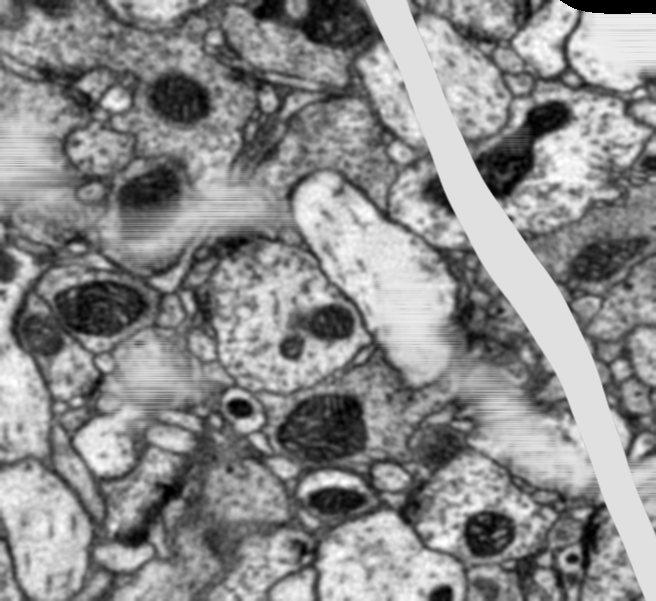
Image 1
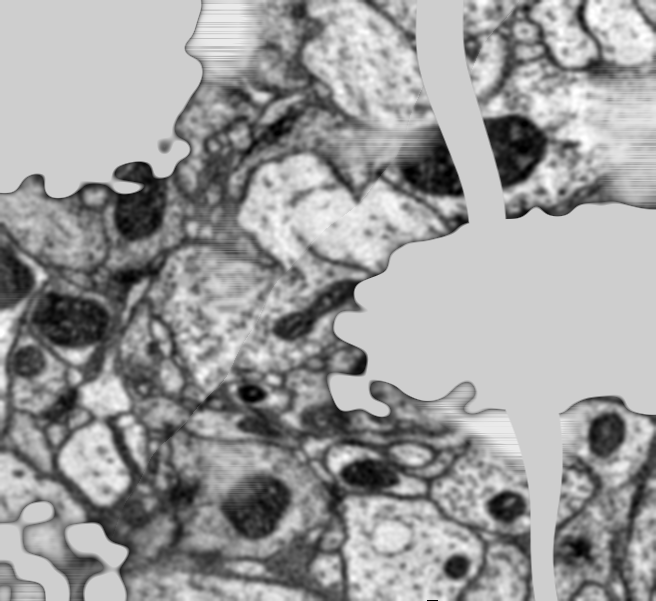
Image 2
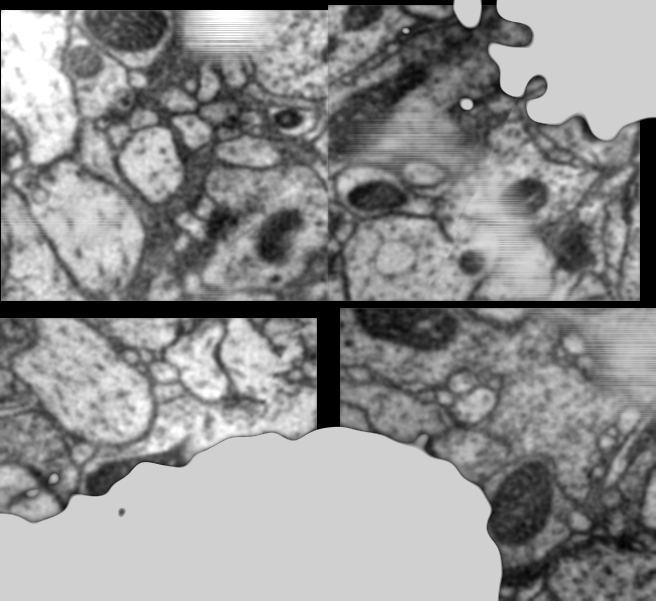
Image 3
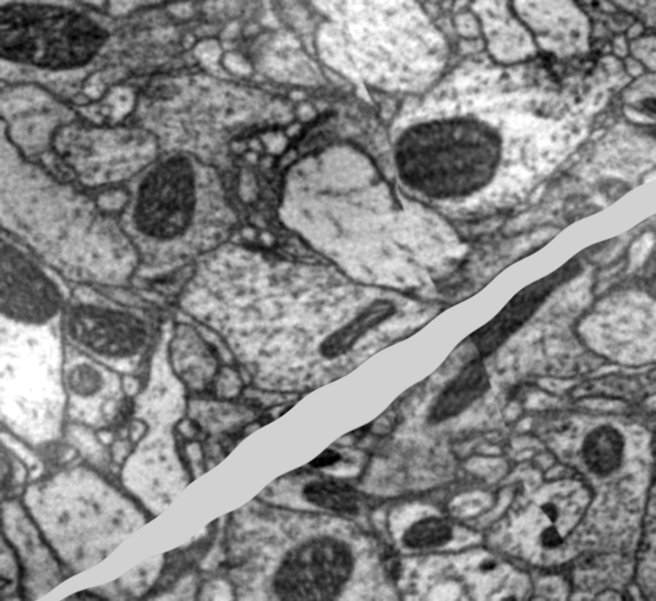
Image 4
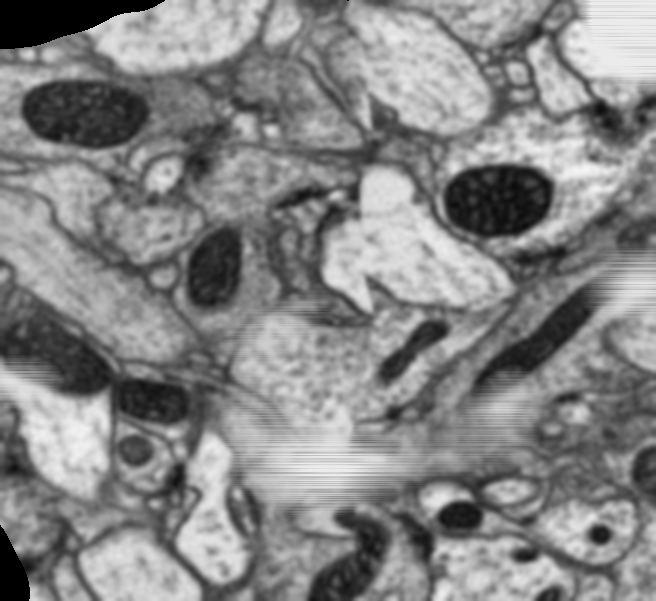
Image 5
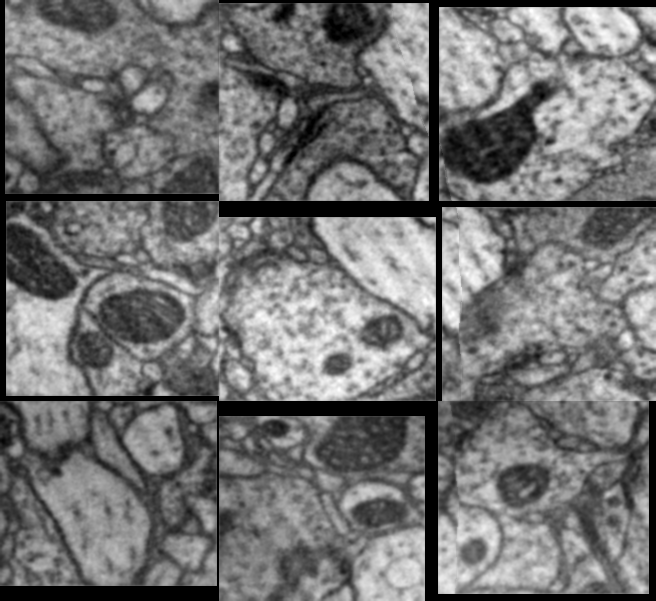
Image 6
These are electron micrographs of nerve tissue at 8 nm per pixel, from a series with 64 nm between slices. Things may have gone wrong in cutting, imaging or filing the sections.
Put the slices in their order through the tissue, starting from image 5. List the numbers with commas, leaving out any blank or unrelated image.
5, 4, 2, 3, 6, 1

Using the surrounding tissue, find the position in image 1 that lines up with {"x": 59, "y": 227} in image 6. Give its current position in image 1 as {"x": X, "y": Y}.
{"x": 14, "y": 214}

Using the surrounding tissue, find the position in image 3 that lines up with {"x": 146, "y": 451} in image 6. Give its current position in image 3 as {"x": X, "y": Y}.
{"x": 141, "y": 173}

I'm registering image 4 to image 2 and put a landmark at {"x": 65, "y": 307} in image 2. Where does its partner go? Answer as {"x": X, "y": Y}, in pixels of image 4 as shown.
{"x": 100, "y": 320}

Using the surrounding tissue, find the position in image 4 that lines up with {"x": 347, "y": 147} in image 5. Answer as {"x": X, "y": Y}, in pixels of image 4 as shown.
{"x": 305, "y": 81}

